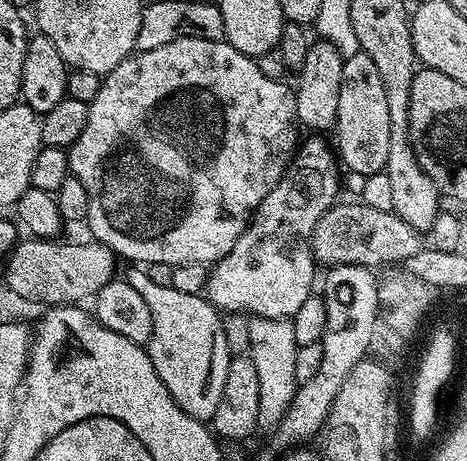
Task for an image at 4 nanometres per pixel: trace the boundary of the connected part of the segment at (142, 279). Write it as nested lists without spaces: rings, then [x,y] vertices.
[[[135,265],[128,268],[125,282],[145,297],[145,305],[149,305],[153,317],[151,339],[145,344],[145,350],[149,361],[153,361],[153,369],[157,369],[157,377],[161,377],[173,401],[177,401],[189,417],[200,421],[214,420],[233,358],[231,346],[225,341],[220,312],[203,295],[180,293],[169,285],[156,285],[146,270]]]

